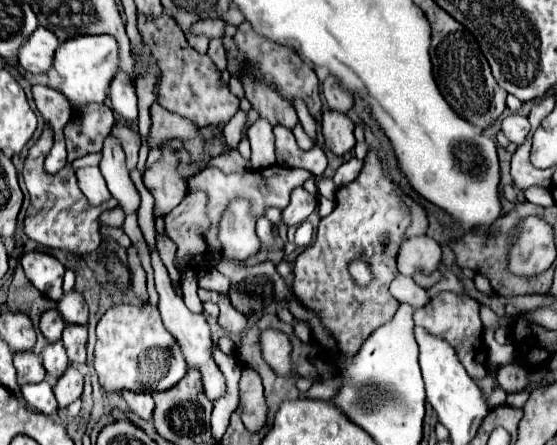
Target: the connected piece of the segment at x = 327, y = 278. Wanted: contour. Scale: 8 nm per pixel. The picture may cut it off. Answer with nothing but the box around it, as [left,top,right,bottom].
[293,150,425,354]

